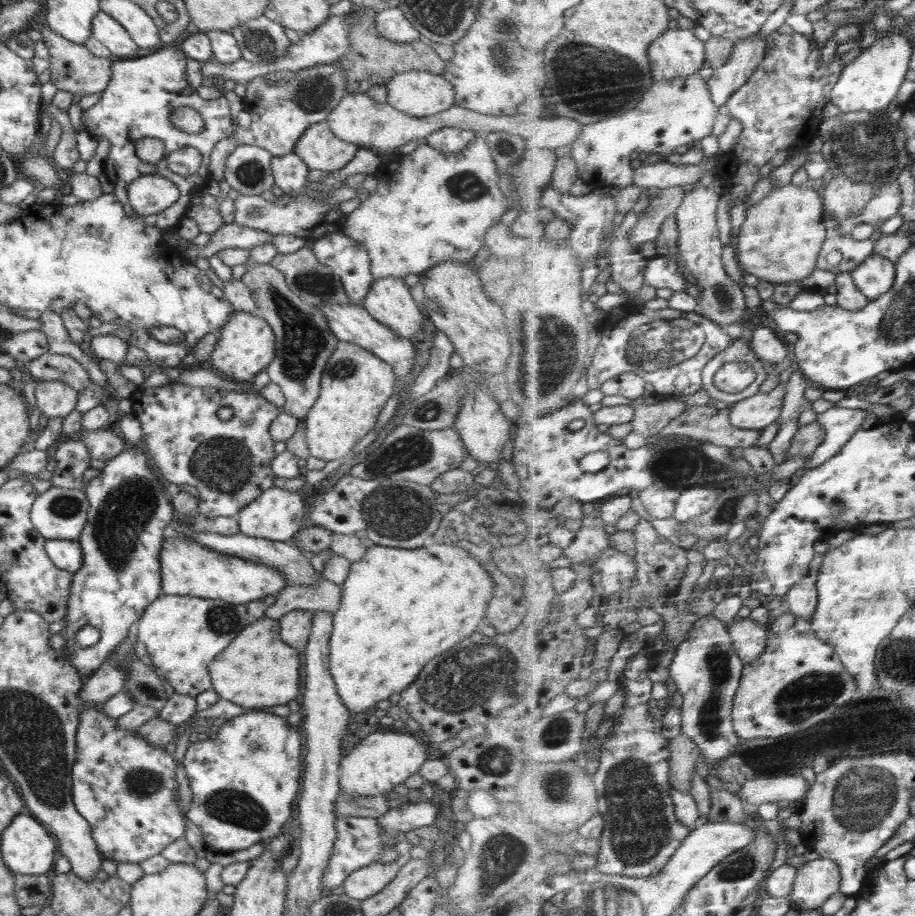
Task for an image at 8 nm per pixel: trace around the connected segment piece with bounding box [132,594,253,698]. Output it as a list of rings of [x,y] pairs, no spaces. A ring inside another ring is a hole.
[[[164,595],[151,602],[137,620],[136,627],[132,630],[135,640],[146,646],[149,659],[155,668],[155,674],[168,681],[170,686],[178,694],[190,695],[196,698],[198,694],[212,688],[210,676],[208,676],[208,664],[214,660],[216,654],[220,654],[232,638],[236,638],[244,626],[252,624],[252,618],[247,611],[246,604],[228,604],[223,600],[198,598],[192,596]]]

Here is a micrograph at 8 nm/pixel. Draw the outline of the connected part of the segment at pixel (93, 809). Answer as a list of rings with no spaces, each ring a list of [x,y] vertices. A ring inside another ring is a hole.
[[[100,704],[82,707],[79,720],[75,734],[75,763],[71,772],[72,798],[76,810],[89,822],[101,859],[139,864],[161,854],[167,844],[178,840],[186,832],[184,820],[187,814],[184,815],[178,807],[179,799],[173,797],[174,792],[178,793],[175,781],[178,766],[173,753],[165,751],[164,746],[150,744],[140,734],[136,735],[134,729],[118,728],[115,719],[108,718]]]

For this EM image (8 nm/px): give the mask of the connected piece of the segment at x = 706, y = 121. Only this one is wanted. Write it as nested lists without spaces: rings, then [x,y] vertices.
[[[700,74],[690,77],[678,77],[674,80],[656,81],[650,92],[645,94],[640,105],[632,110],[600,118],[592,124],[585,125],[581,137],[574,142],[574,165],[586,183],[606,184],[610,186],[629,187],[635,184],[635,169],[632,167],[632,154],[639,151],[642,156],[649,154],[664,153],[670,156],[674,150],[688,146],[697,145],[702,138],[713,134],[716,121],[718,120],[720,108],[713,101],[712,90],[709,81]]]

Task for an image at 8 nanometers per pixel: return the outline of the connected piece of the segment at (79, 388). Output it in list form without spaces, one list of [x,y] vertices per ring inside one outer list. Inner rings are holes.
[[[45,352],[21,367],[31,374],[32,379],[62,381],[78,394],[82,394],[92,383],[87,370],[74,358],[63,354]]]

